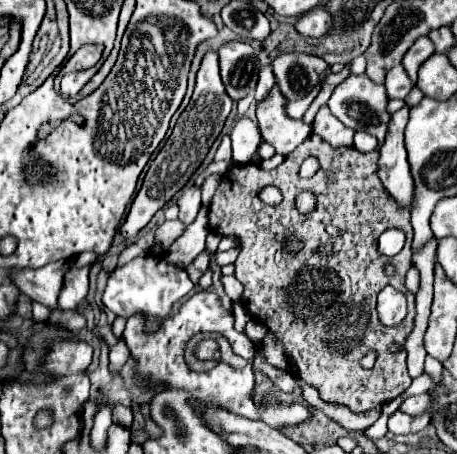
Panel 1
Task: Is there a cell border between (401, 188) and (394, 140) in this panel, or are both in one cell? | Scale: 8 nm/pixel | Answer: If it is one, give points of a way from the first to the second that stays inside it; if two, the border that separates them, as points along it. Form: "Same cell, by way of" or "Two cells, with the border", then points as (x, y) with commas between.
Same cell, by way of (401, 175)

